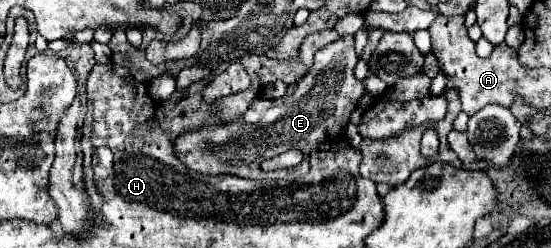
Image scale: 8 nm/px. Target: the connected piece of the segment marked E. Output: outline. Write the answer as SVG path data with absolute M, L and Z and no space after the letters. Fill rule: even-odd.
M354 35L340 37L338 41L326 45L324 49L320 49L316 53L314 65L310 67L310 71L300 81L296 81L294 85L288 85L290 89L288 89L288 93L284 97L264 99L264 97L257 96L252 101L246 117L242 117L240 121L230 123L230 125L216 125L214 129L212 127L204 127L200 131L188 131L188 133L180 135L174 141L176 157L182 159L186 167L190 167L192 171L198 171L202 175L228 173L228 175L238 175L238 177L244 177L244 179L298 179L298 177L304 177L308 173L308 153L318 143L322 143L322 141L326 141L330 137L336 137L340 133L342 125L348 123L352 109L356 109L356 103L360 101L360 97L364 93L362 81L358 81L352 75L352 69L354 69L356 61L358 61L358 55L356 55L356 49L354 49ZM292 147L300 149L304 153L304 161L298 167L270 171L270 173L260 171L262 159L274 157L274 155L278 155L282 151L288 151Z

